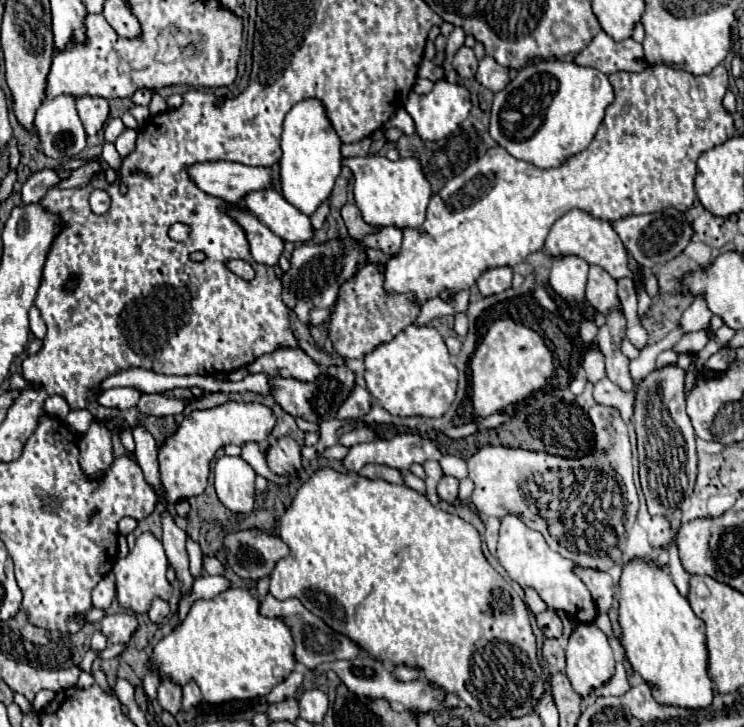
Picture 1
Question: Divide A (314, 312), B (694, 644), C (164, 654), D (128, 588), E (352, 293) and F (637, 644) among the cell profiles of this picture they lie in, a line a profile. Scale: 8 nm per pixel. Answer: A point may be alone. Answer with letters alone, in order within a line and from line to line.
A
B F
C
D
E

